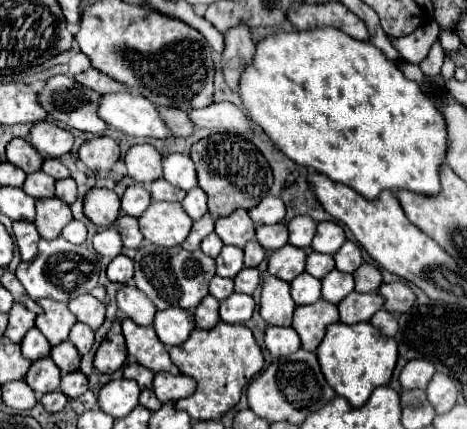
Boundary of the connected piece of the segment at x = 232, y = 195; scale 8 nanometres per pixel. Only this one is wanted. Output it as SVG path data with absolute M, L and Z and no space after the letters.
M213 133L199 139L191 147L191 159L197 169L199 187L207 193L209 213L213 217L227 217L235 209L255 207L273 185L273 173L267 159L255 147L255 143L239 133Z

